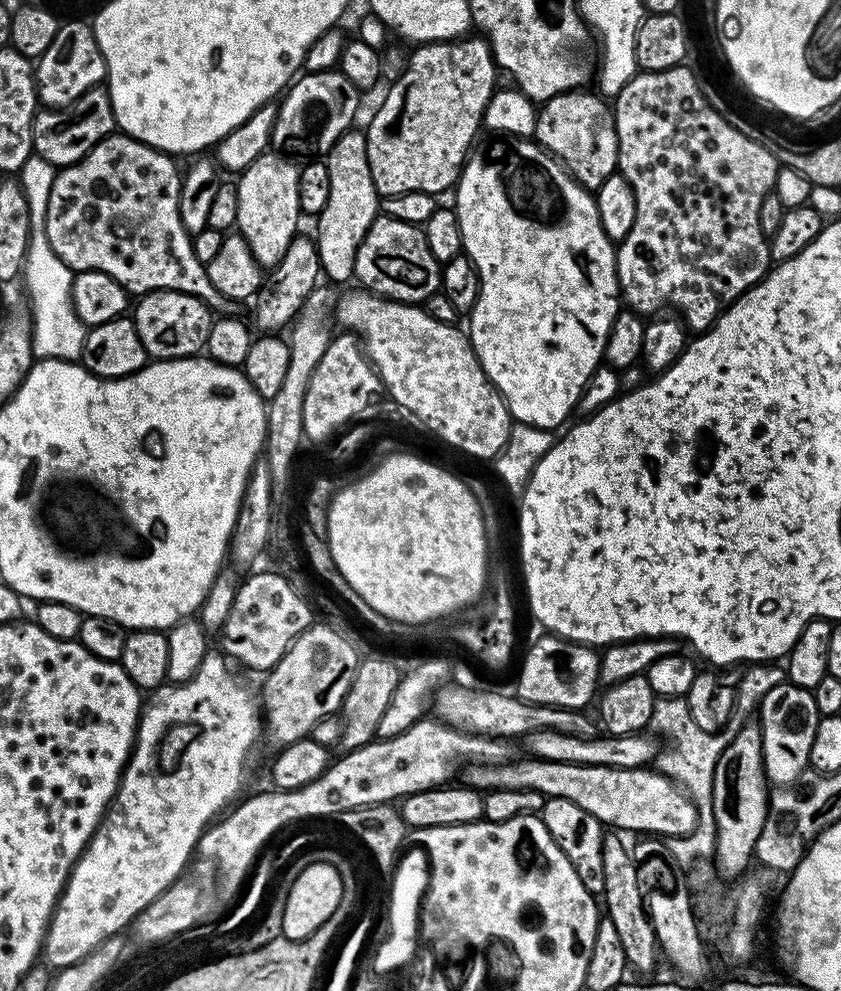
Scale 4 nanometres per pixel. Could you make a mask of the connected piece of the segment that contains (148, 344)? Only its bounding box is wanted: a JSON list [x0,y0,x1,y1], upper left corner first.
[134,292,214,361]

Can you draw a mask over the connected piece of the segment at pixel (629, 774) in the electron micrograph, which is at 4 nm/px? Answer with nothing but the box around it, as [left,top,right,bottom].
[467,759,697,838]

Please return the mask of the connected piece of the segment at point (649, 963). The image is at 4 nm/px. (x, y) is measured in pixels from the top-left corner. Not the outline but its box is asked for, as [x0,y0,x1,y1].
[602,834,658,972]

